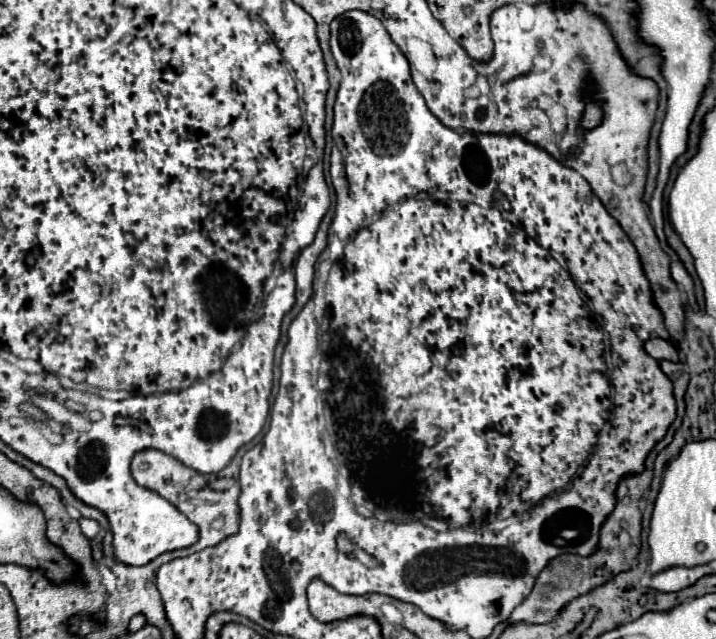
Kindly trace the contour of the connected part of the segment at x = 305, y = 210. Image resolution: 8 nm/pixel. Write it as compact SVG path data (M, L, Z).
M315 167L306 176L303 197L299 201L299 209L291 223L292 234L299 248L305 248L313 242L319 223L331 205L329 187L325 183L323 169Z

